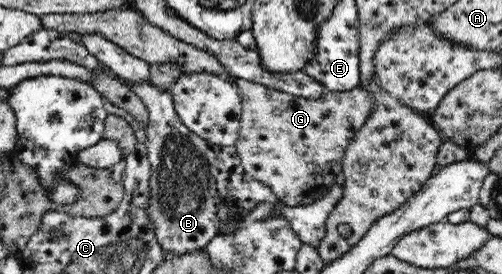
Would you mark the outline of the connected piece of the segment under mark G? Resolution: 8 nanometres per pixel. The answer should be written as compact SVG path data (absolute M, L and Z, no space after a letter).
M236 78L236 81L242 95L242 117L235 146L242 166L251 177L271 187L275 197L289 206L311 203L330 185L343 184L343 179L337 179L337 175L342 171L345 150L365 125L371 111L375 111L373 95L357 86L349 91L328 91L321 99L307 99L251 80Z

